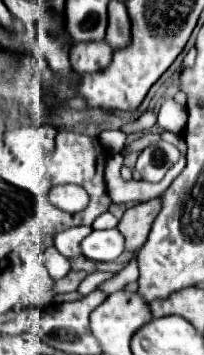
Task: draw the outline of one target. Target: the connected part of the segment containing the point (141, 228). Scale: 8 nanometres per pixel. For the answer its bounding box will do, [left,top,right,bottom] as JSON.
[118,197,162,253]

